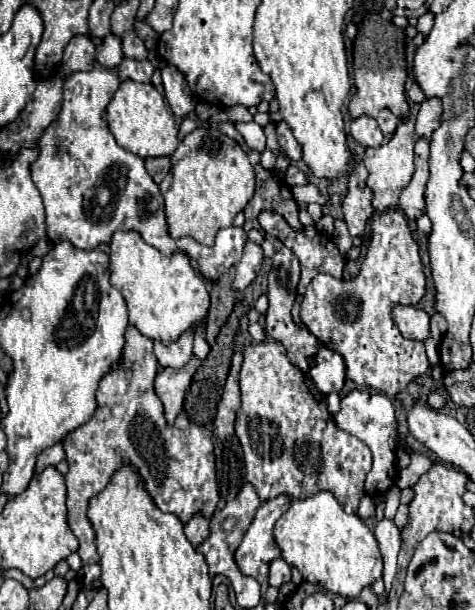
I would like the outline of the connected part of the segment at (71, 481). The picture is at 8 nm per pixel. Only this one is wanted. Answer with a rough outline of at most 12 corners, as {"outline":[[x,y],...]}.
{"outline":[[127,327],[97,411],[63,441],[69,527],[123,463],[187,523],[219,501],[211,431],[167,425],[153,341]]}

